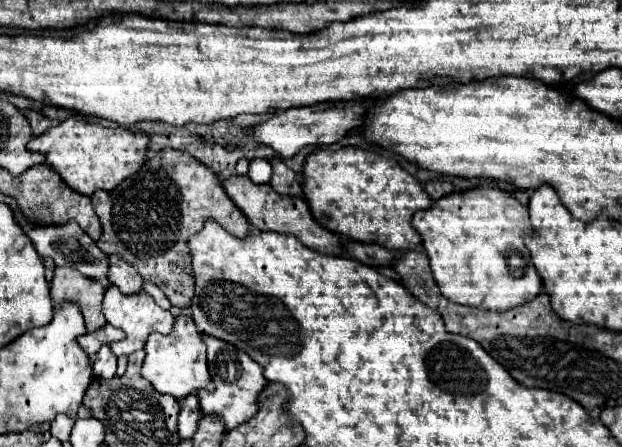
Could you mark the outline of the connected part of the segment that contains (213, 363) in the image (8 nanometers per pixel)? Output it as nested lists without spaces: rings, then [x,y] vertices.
[[[202,336],[204,344],[208,346],[208,370],[216,382],[216,390],[200,389],[196,392],[200,398],[200,406],[204,414],[216,414],[226,422],[226,430],[244,424],[258,412],[258,396],[266,388],[264,368],[256,364],[244,350],[238,350],[230,342],[224,342],[214,336]]]

